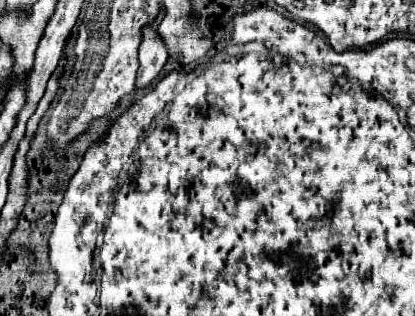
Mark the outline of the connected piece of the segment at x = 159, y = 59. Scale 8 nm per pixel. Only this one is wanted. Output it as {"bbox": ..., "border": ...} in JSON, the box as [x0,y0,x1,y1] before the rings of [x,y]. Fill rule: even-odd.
{"bbox":[137,26,167,88],"border":[[[153,26],[145,28],[143,30],[143,42],[139,46],[139,70],[137,70],[137,88],[147,88],[157,76],[159,72],[163,70],[167,62],[167,50],[165,50],[165,44],[161,42],[161,38],[157,38],[157,30]]]}

